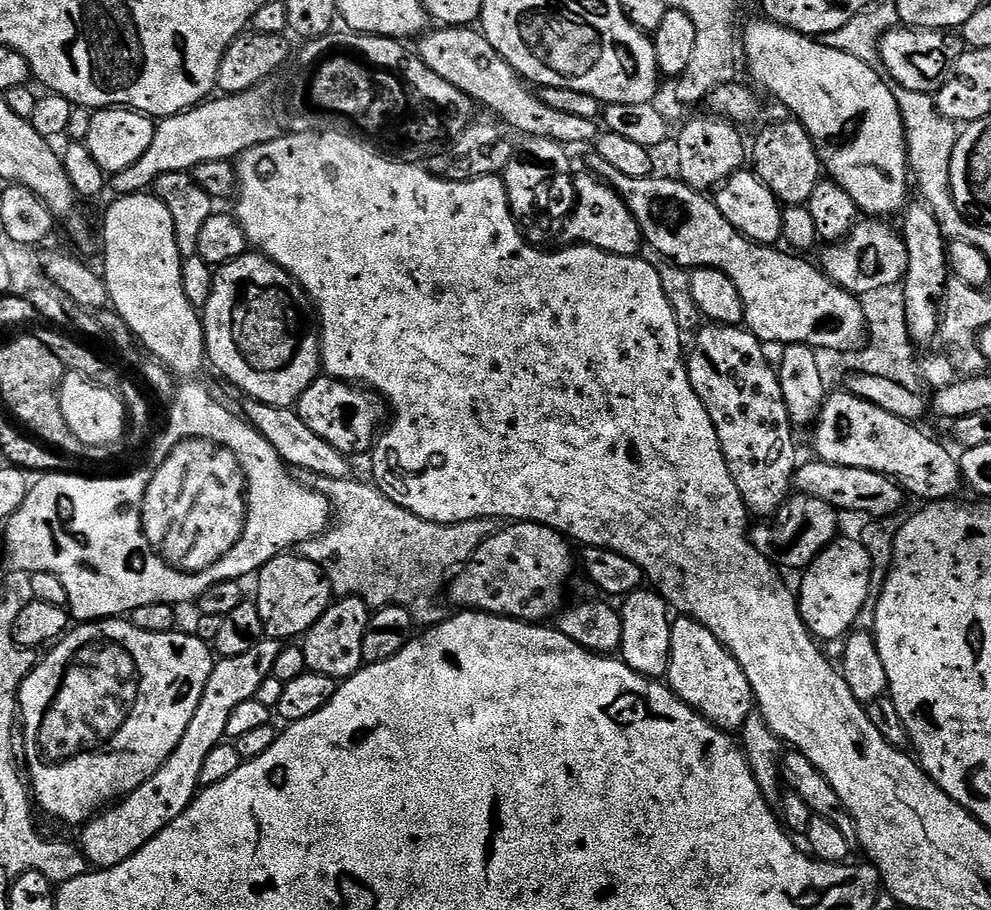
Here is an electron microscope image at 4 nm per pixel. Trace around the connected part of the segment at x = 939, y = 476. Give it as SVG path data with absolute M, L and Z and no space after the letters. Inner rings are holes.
M841 390L827 397L820 417L816 419L814 433L816 432L816 452L819 459L825 460L834 466L850 466L858 470L874 470L886 478L900 485L909 497L917 496L920 502L943 502L951 500L962 488L960 479L960 466L957 457L952 456L948 448L943 448L932 436L927 436L913 421L903 420L894 414L886 414L882 406L874 406L874 402L866 402L852 392Z

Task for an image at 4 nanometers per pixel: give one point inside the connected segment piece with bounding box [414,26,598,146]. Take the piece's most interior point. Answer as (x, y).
(460, 54)

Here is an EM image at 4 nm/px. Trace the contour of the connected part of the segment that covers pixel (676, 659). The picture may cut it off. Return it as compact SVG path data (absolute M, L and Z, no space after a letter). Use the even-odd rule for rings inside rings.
M677 615L672 621L670 634L670 666L666 683L672 693L686 702L702 718L729 734L741 731L746 718L754 715L754 697L750 678L738 666L738 662L728 648L706 626L702 626L691 616Z

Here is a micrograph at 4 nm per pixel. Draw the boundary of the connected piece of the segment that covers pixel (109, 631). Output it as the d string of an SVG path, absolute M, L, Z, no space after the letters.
M124 618L84 622L76 627L73 627L51 649L53 652L45 660L43 657L36 667L24 677L18 693L18 716L22 724L24 720L24 756L28 759L26 776L30 781L30 792L39 811L41 808L46 815L53 816L54 819L61 820L64 824L83 826L105 806L129 796L134 790L138 790L138 786L145 784L164 765L166 758L170 758L170 754L174 754L178 742L182 742L182 734L186 734L186 726L190 726L190 718L194 718L194 710L198 710L198 702L202 702L202 690L206 690L206 682L212 673L214 652L209 645L207 648L198 637L187 636L186 633L180 632L181 630L154 634L134 627Z

